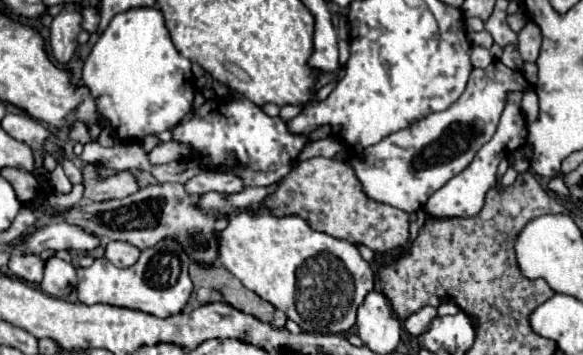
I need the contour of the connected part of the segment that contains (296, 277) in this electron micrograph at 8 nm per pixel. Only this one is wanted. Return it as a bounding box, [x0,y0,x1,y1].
[219,209,375,333]

